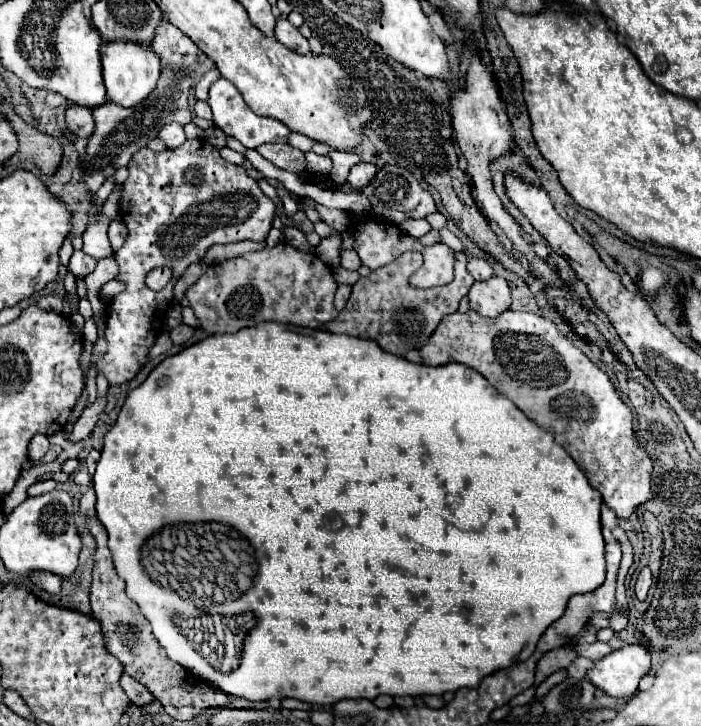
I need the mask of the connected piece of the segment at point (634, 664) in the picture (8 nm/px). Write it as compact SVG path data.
M641 644L623 646L605 658L597 660L587 672L587 678L605 694L615 698L631 698L637 692L639 680L651 670L651 654Z

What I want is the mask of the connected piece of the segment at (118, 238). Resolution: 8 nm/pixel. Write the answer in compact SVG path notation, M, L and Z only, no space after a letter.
M113 220L109 226L108 238L111 248L117 252L117 248L121 248L125 244L127 238L127 228L122 220Z

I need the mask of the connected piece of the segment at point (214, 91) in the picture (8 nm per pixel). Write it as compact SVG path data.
M219 78L217 82L211 84L211 88L209 88L209 106L213 110L215 126L219 126L227 136L233 136L235 140L239 140L245 148L257 148L257 146L261 146L265 142L287 142L287 138L291 134L289 128L285 124L281 124L279 120L257 116L245 104L241 92L225 78Z

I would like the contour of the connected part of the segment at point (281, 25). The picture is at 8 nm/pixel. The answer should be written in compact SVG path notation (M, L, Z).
M277 18L277 24L275 24L275 38L285 44L287 48L299 52L299 54L305 54L309 52L309 42L307 38L289 22L289 20L281 20Z

